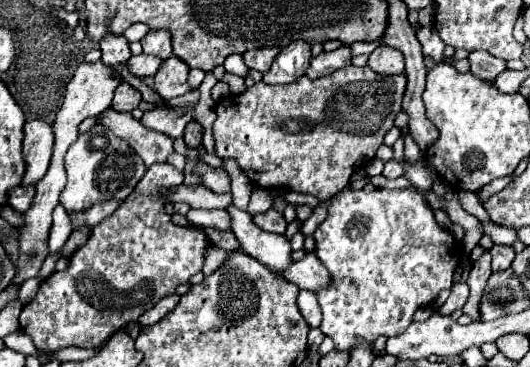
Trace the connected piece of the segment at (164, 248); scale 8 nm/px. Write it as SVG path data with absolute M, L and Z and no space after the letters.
M169 163L151 165L129 199L111 217L103 219L97 227L91 229L85 245L71 255L69 267L41 281L35 299L31 299L31 303L27 303L19 315L21 331L33 339L37 349L57 351L69 345L97 349L109 339L109 335L123 329L129 321L137 321L165 295L175 293L179 285L187 283L195 273L201 273L205 253L211 247L211 239L199 227L181 227L171 223L171 217L165 213L168 200L163 193L183 181L183 172L175 171Z

